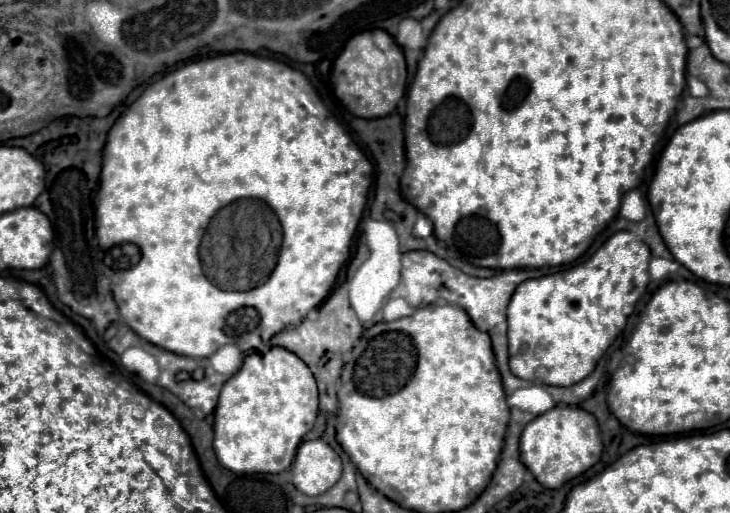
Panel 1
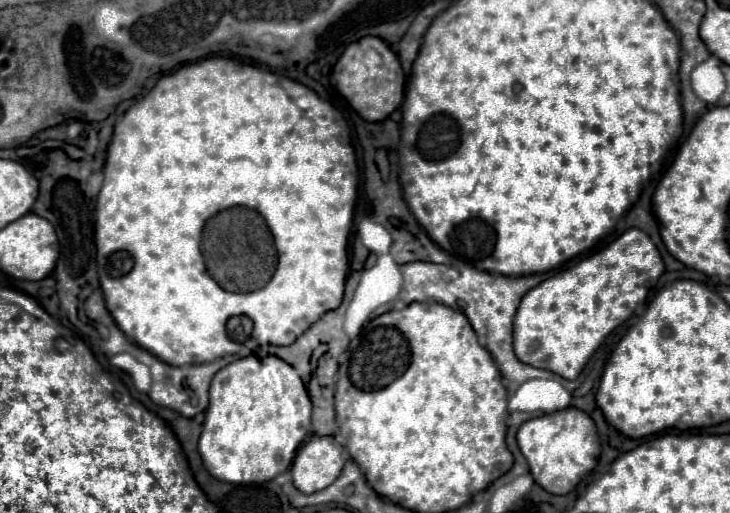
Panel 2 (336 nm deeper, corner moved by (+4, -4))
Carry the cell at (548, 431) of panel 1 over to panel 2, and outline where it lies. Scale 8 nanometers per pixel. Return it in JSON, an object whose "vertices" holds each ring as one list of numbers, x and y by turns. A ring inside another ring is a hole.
{"vertices":[[575,407,525,421,517,431,517,445,529,463,533,479,553,495,567,495,575,489,581,477,597,465,601,453,593,419]]}

